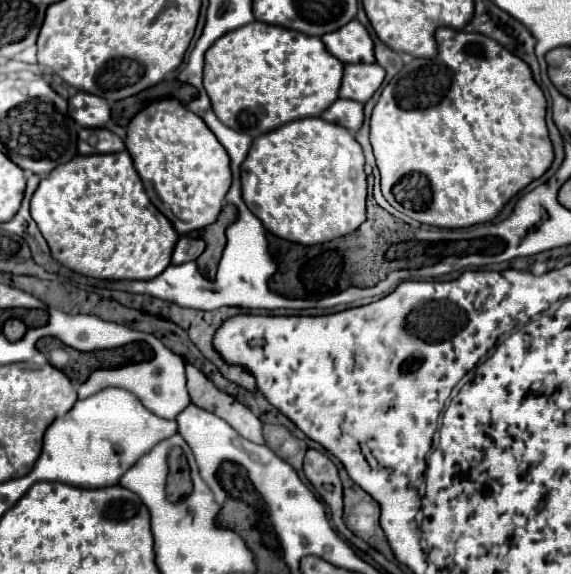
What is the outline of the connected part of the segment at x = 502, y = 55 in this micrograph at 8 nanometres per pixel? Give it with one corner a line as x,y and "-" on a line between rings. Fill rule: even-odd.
450,27
436,31
436,43
442,49
434,59
416,59
404,65
382,89
370,117
370,143
382,177
382,195
394,209
426,225
458,229
492,221
510,197
550,167
554,153
544,119
546,97
520,57
490,37
-
416,173
420,177
410,177
410,189
394,189
402,177

